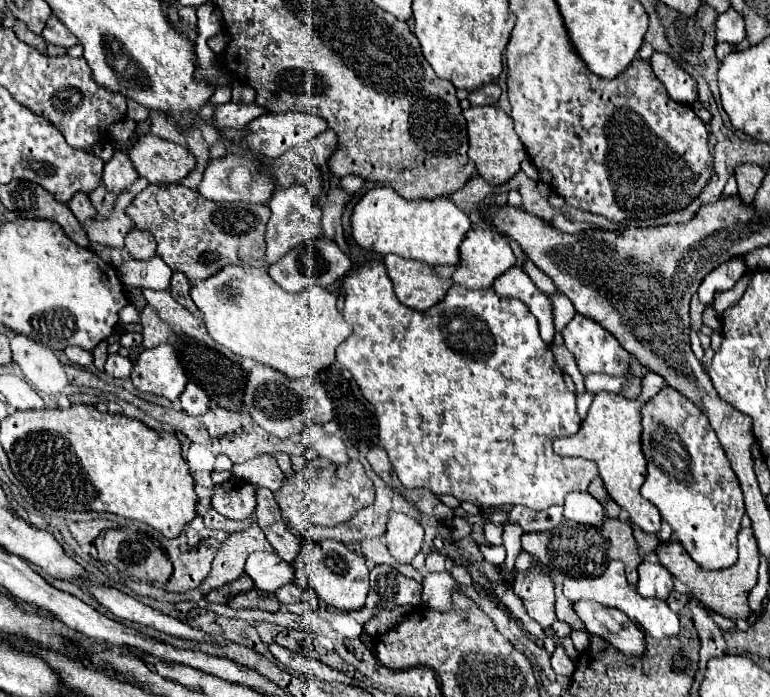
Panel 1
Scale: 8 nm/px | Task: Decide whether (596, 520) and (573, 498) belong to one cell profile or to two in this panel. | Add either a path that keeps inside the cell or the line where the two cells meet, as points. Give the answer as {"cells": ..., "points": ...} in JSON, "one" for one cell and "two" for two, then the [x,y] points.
{"cells":"one","points":[[582,513]]}

